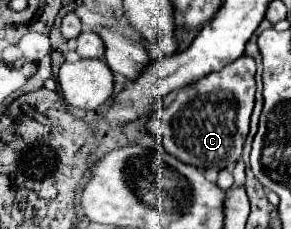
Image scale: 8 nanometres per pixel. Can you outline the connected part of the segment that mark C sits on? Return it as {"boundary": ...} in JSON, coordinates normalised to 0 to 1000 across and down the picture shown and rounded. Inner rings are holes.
{"boundary":[[[828,240],[759,310],[718,319],[663,371],[629,380],[601,441],[526,493],[512,572],[540,590],[546,633],[615,703],[663,729],[739,729],[801,747],[828,694],[835,624],[856,581],[856,520],[876,424],[876,258]]]}

